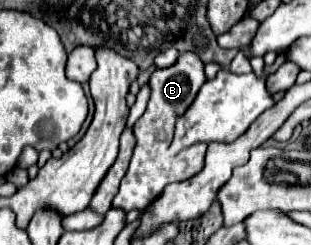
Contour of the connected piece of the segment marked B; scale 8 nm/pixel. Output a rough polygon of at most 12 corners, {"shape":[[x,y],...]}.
{"shape":[[195,53],[149,79],[137,147],[113,207],[145,209],[203,169],[207,143],[173,157],[177,117],[207,79]]}

